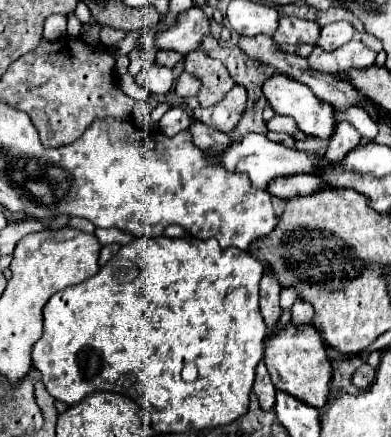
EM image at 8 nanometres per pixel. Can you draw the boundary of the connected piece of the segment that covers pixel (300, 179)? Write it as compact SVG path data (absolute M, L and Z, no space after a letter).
M295 174L295 176L279 176L279 180L273 180L267 188L271 196L277 198L293 198L293 196L303 196L309 192L315 192L323 188L325 182L319 176L311 174Z

